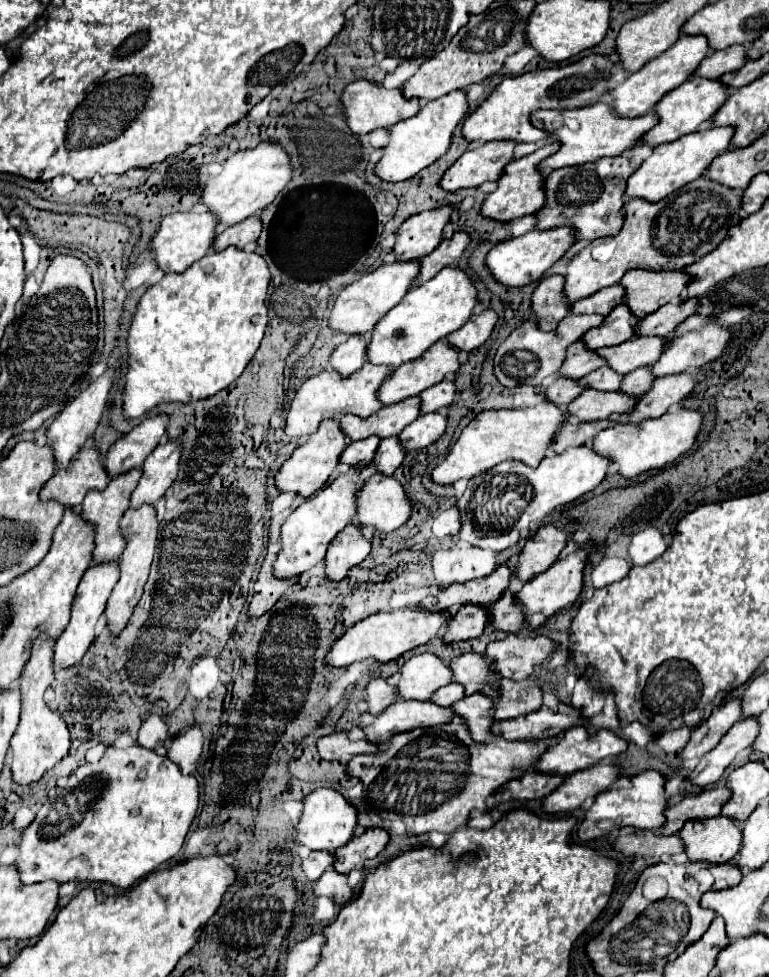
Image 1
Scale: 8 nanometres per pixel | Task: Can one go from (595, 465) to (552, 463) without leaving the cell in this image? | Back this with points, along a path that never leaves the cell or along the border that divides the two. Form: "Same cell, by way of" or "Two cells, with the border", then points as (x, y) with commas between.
Same cell, by way of (574, 462)

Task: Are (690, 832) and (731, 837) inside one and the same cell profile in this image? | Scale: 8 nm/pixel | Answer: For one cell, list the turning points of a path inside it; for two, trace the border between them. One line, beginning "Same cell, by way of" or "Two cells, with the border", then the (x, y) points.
Same cell, by way of (725, 838)

